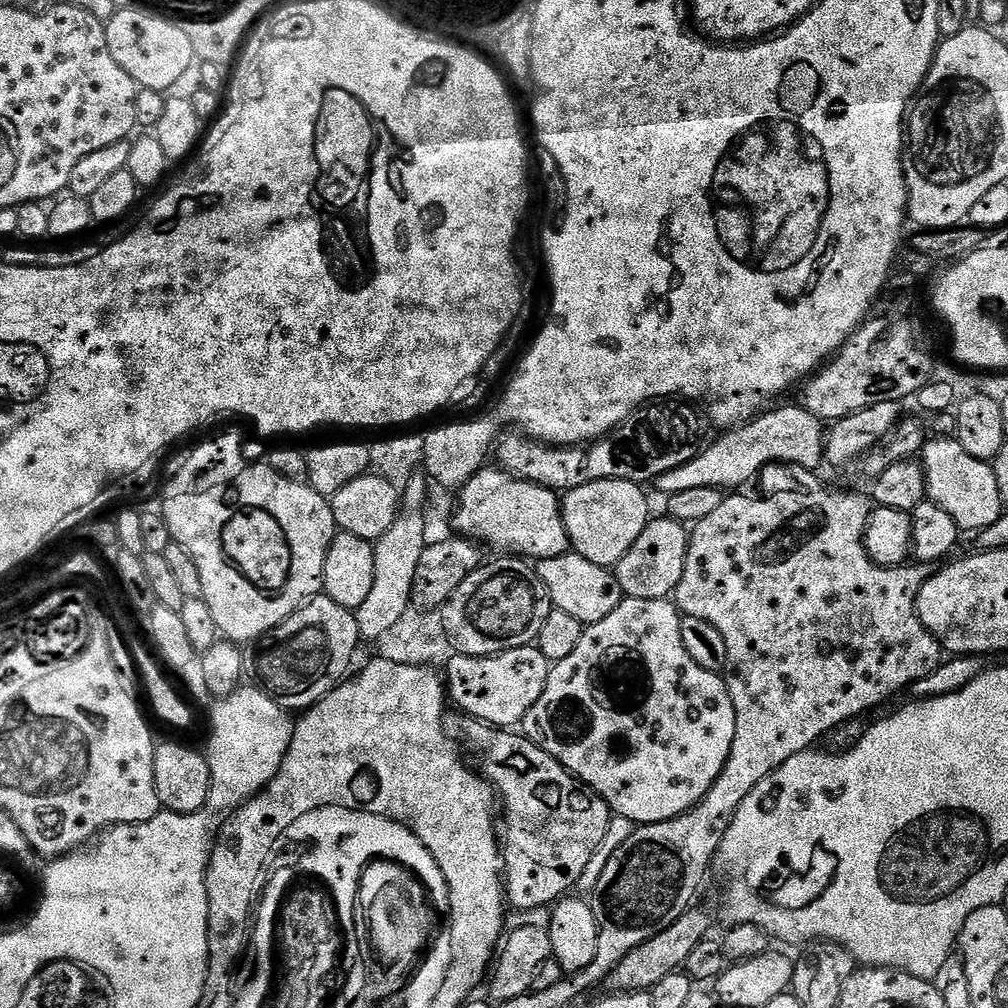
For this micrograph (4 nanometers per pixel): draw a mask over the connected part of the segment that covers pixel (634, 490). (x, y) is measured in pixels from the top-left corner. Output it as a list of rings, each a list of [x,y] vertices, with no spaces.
[[[599,480],[586,482],[586,486],[578,486],[563,493],[560,509],[571,551],[594,562],[594,566],[615,569],[616,563],[628,553],[634,542],[638,542],[638,534],[642,534],[642,530],[648,525],[648,496],[644,491],[641,485],[629,480]]]

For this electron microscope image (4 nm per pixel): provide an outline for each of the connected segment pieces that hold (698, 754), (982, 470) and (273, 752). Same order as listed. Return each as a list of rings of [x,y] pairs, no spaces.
[[[625,598],[618,610],[614,610],[602,622],[594,622],[587,625],[582,634],[582,642],[578,642],[575,648],[566,658],[555,661],[551,665],[546,682],[546,690],[542,690],[542,698],[530,706],[526,718],[522,722],[523,735],[528,737],[530,742],[534,742],[546,754],[553,756],[570,775],[575,776],[585,788],[591,788],[598,793],[603,800],[608,803],[613,813],[622,818],[630,818],[634,826],[642,824],[657,824],[678,818],[686,814],[714,786],[718,774],[726,766],[726,758],[730,758],[730,750],[734,746],[734,702],[730,702],[728,693],[728,683],[723,675],[710,670],[702,670],[694,658],[690,658],[690,653],[686,650],[686,642],[682,642],[682,626],[680,621],[682,613],[677,610],[675,603],[671,599],[667,600],[643,600]]]
[[[929,439],[922,451],[922,463],[928,487],[927,499],[942,506],[942,510],[954,518],[961,533],[979,534],[1005,515],[1006,505],[1002,502],[1002,494],[998,494],[998,478],[994,478],[991,463],[966,454],[959,440]]]
[[[241,686],[234,694],[221,696],[212,708],[212,733],[208,736],[208,769],[212,785],[207,811],[231,814],[242,807],[280,773],[292,741],[294,720],[289,709],[278,706],[259,687]]]

